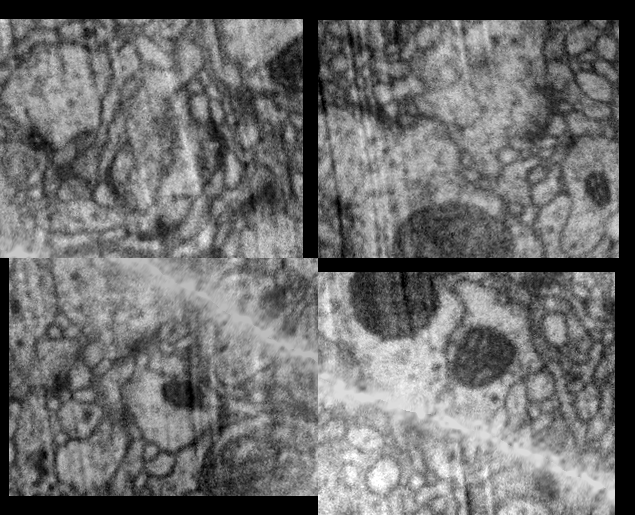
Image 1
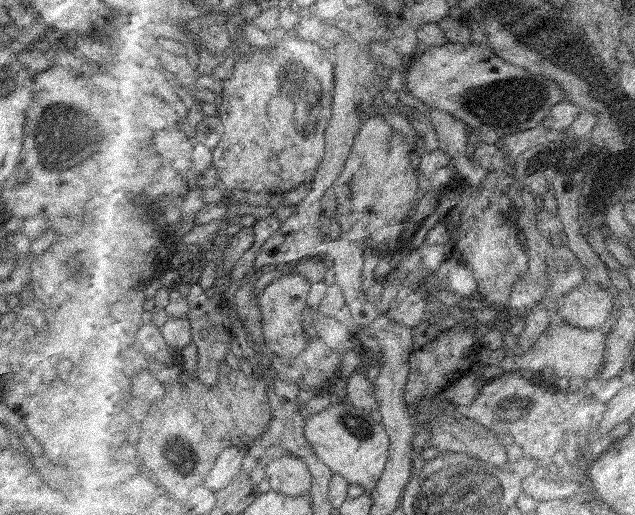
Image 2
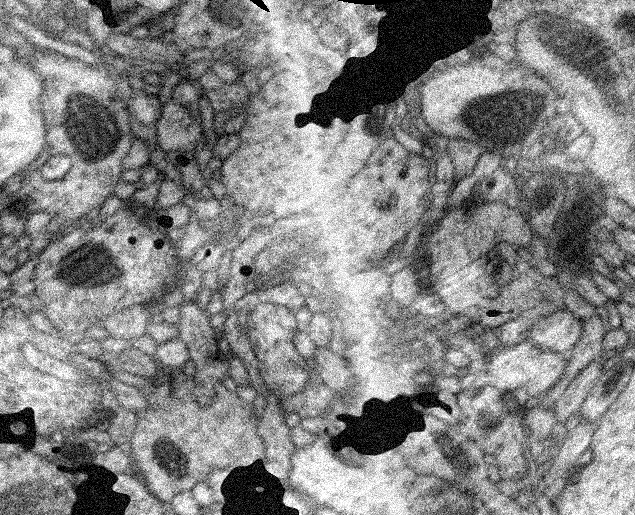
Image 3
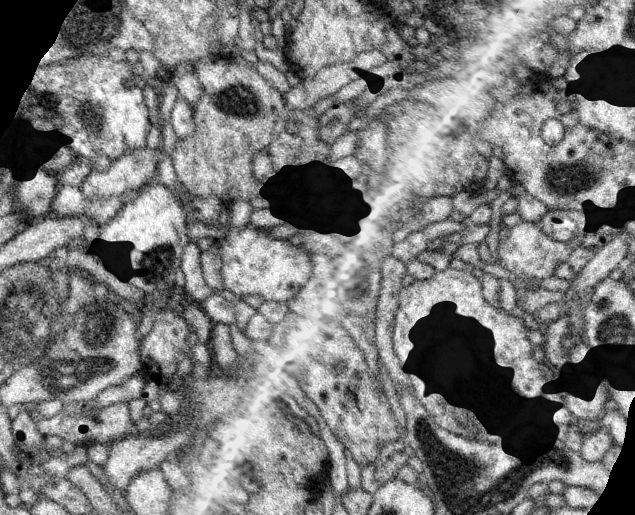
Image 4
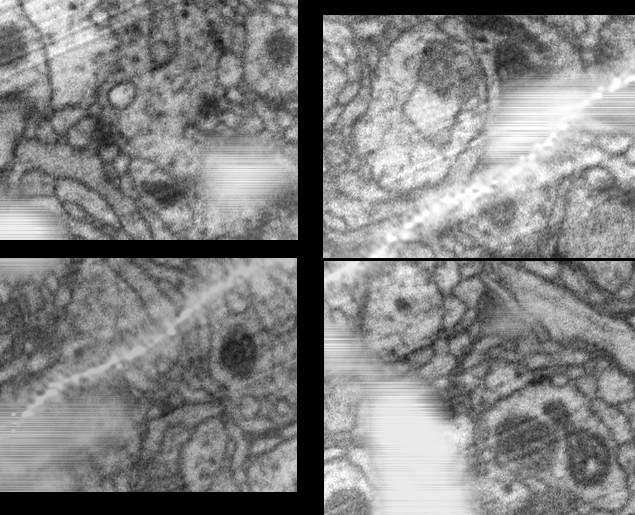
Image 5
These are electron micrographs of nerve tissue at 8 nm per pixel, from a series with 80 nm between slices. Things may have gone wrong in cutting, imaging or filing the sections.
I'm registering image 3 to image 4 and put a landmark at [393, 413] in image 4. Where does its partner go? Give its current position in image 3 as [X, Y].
[376, 159]

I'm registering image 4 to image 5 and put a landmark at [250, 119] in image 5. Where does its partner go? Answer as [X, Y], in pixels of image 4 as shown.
[491, 208]

